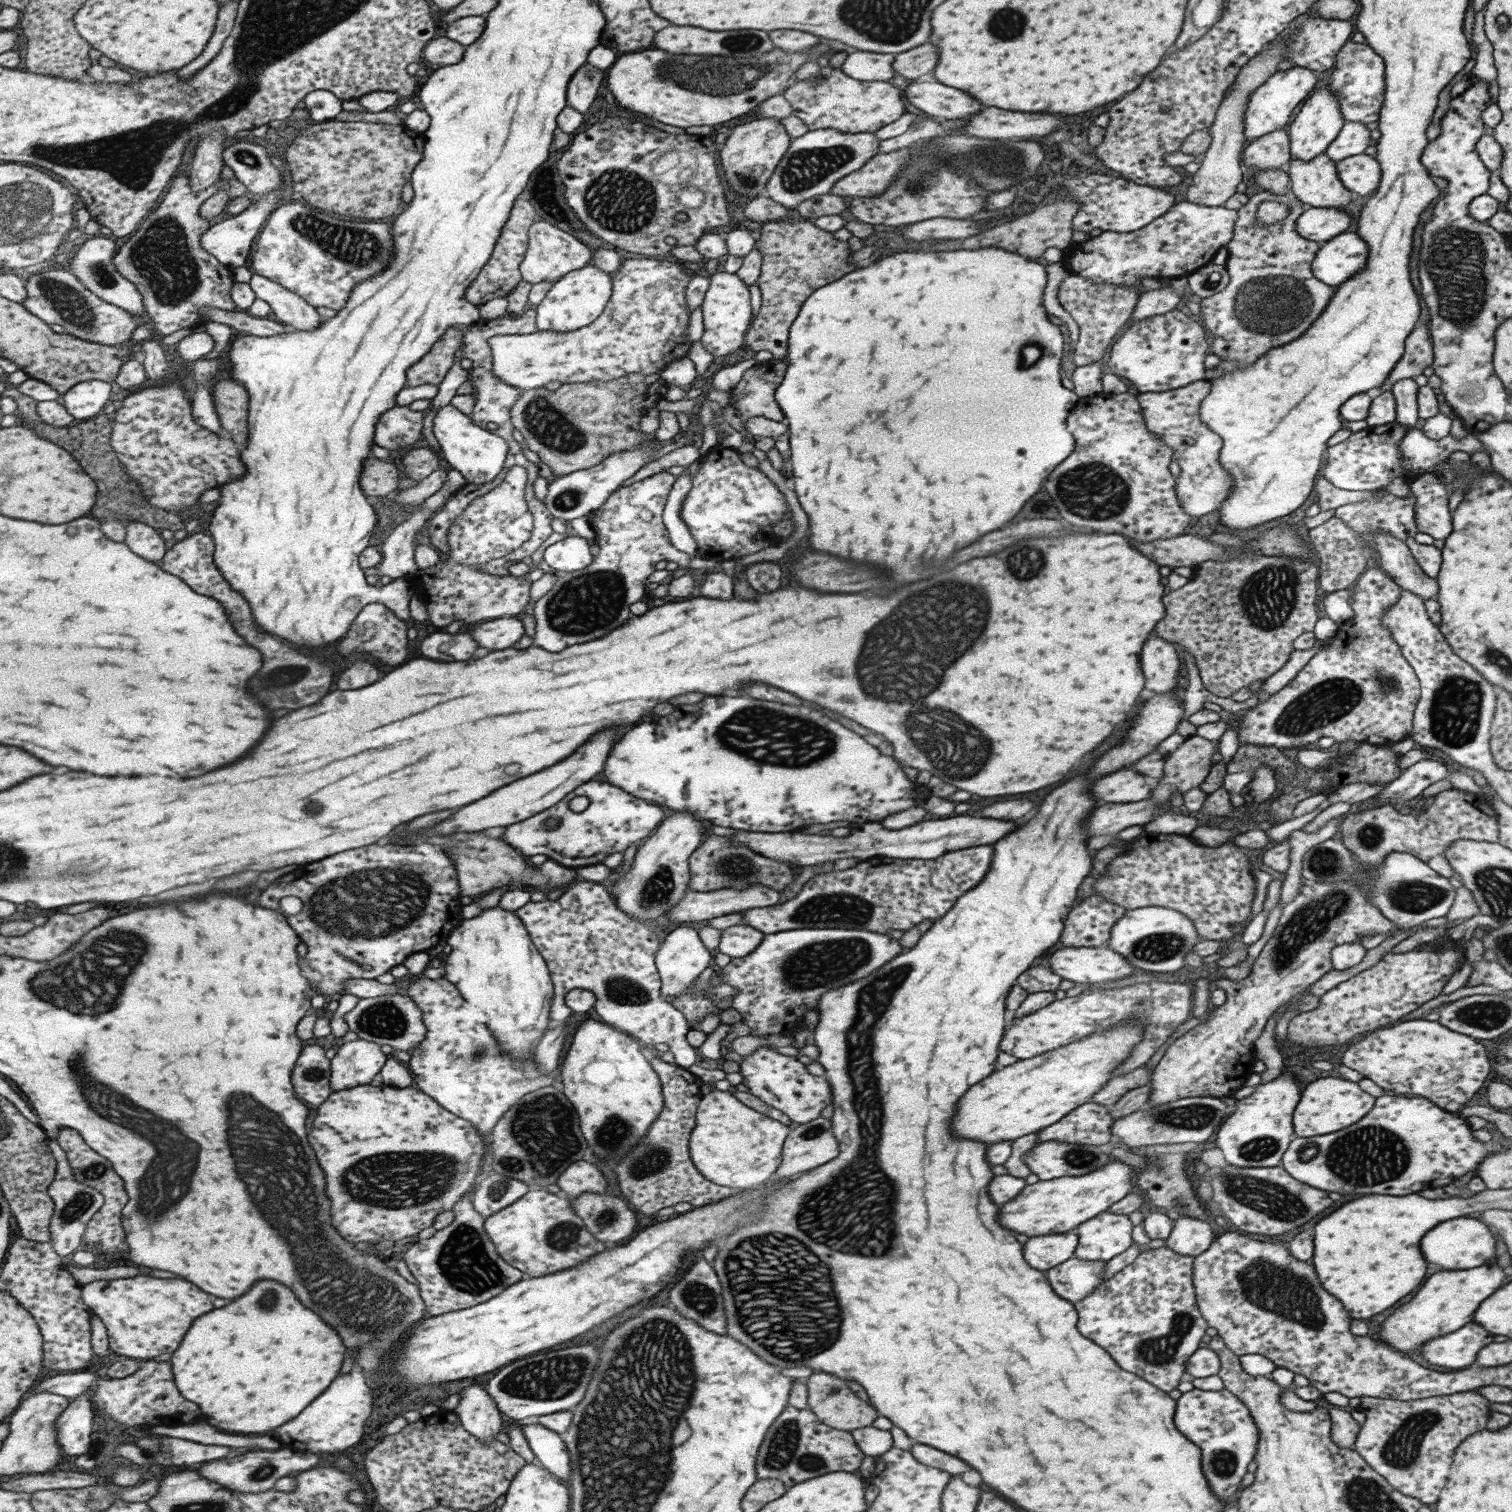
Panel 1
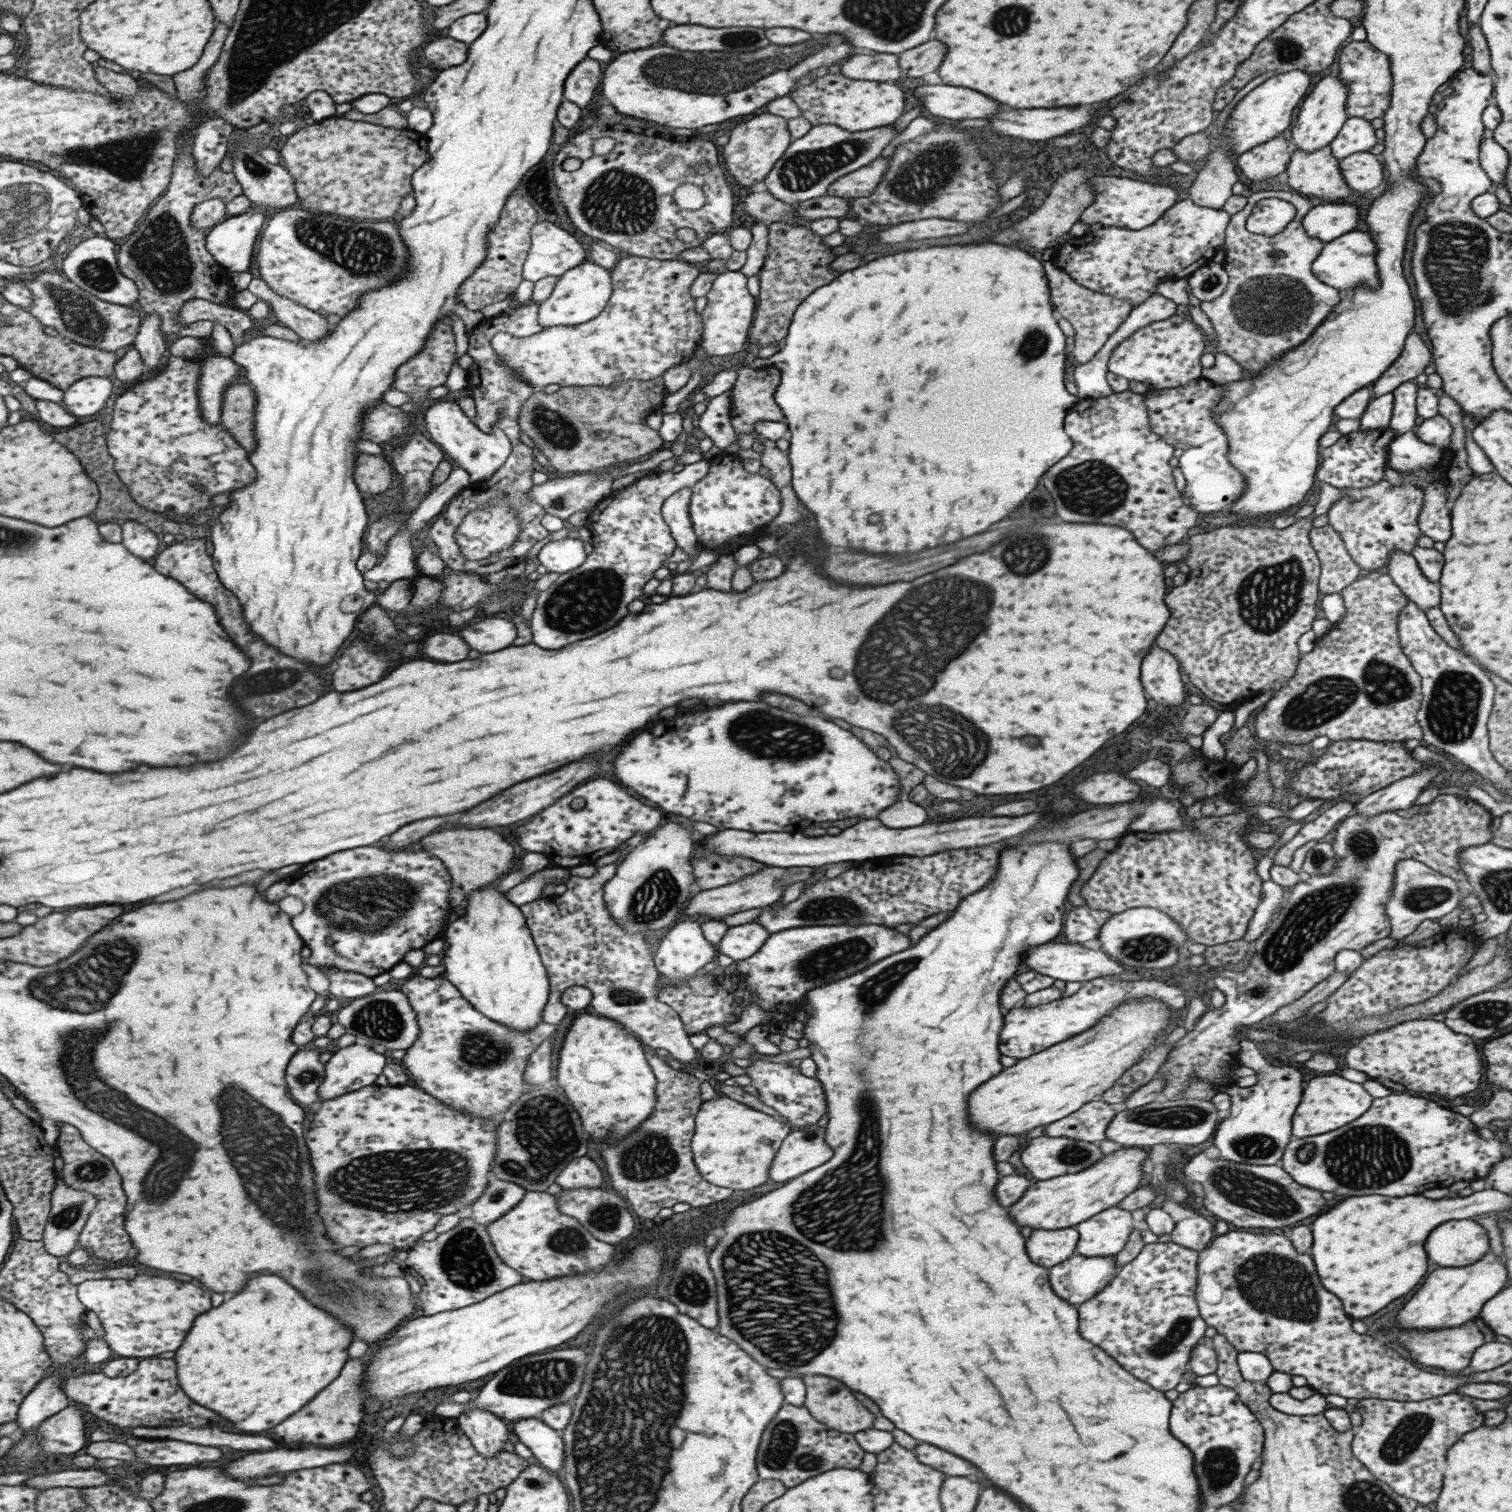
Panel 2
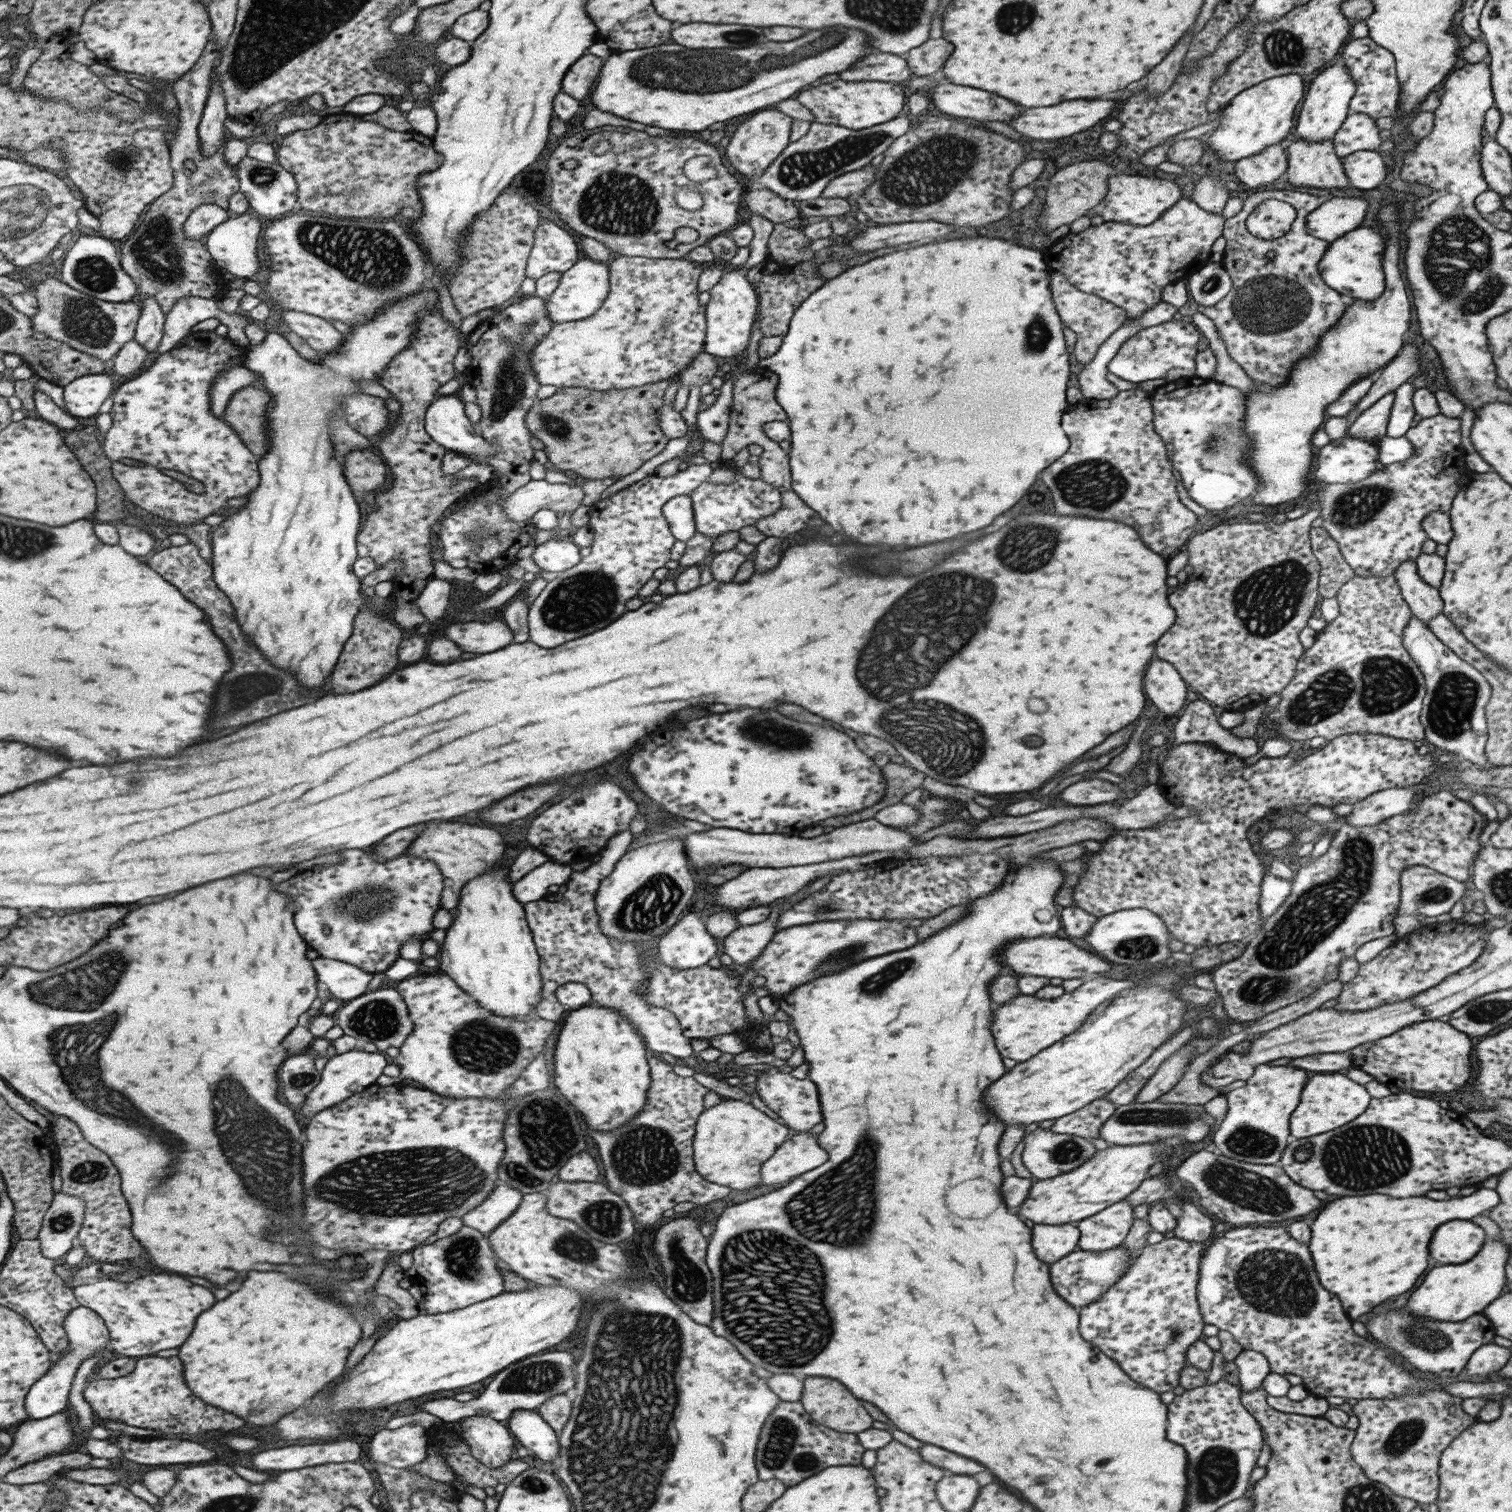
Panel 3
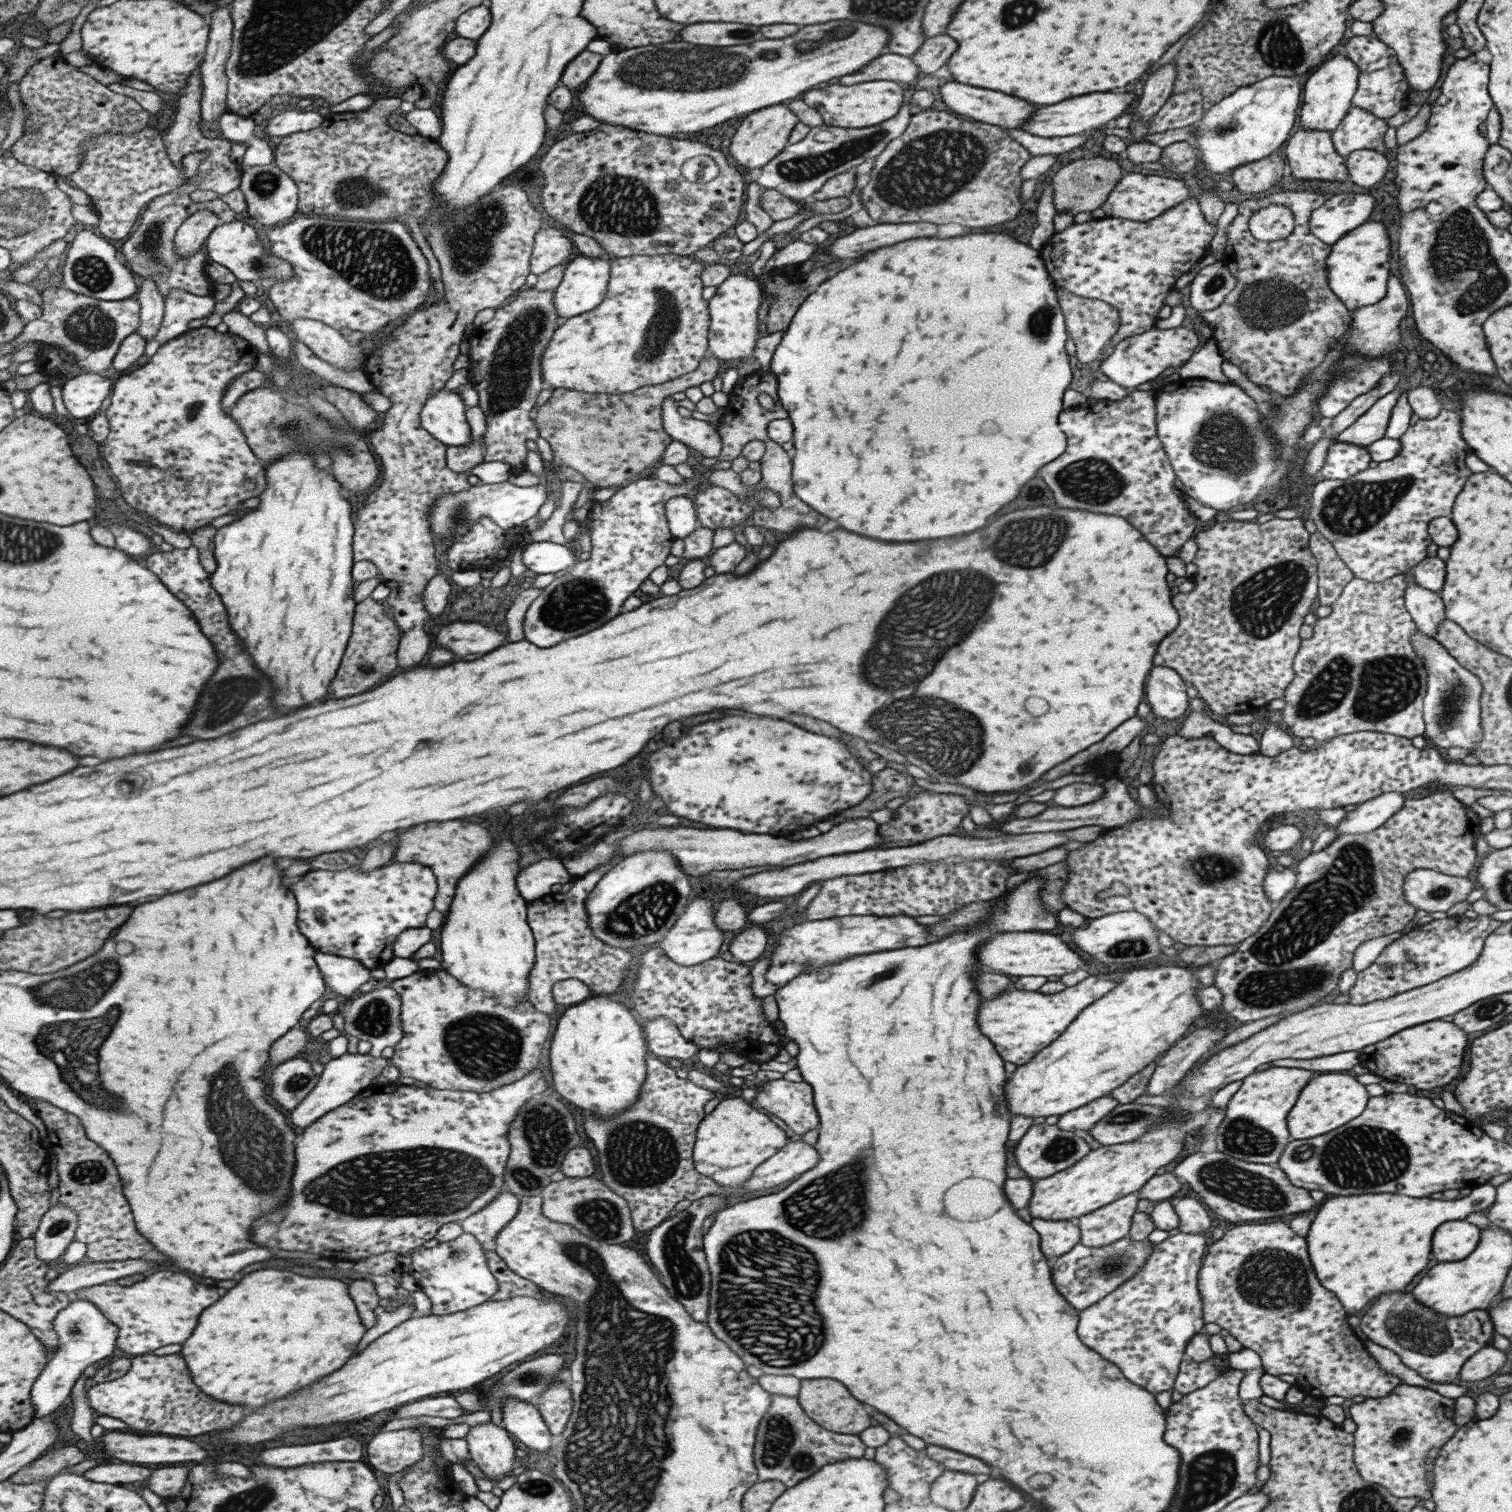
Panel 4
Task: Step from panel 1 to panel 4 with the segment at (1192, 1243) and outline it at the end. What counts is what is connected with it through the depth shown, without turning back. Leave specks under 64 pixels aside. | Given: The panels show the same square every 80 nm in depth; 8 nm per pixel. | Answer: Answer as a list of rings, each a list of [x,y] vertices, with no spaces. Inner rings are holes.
[[[1187,1196],[1177,1200],[1177,1204],[1172,1208],[1177,1218],[1179,1218],[1177,1226],[1179,1232],[1206,1234],[1211,1221],[1208,1210],[1203,1206],[1203,1203]]]

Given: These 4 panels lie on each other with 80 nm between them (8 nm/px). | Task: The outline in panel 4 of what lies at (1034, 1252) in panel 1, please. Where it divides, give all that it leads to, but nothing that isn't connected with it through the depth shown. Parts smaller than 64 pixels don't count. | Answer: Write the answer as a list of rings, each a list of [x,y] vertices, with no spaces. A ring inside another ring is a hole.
[[[1032,1218],[1028,1225],[1038,1234],[1039,1252],[1050,1261],[1069,1252],[1080,1242],[1080,1230],[1070,1220]]]

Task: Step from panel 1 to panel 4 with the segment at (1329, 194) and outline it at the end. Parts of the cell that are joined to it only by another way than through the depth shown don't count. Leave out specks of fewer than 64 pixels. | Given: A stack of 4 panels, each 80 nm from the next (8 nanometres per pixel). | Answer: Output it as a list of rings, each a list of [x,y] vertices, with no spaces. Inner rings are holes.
[[[1298,129],[1284,142],[1285,161],[1290,174],[1297,180],[1343,181],[1348,175],[1344,157],[1335,152],[1329,131],[1306,131]]]

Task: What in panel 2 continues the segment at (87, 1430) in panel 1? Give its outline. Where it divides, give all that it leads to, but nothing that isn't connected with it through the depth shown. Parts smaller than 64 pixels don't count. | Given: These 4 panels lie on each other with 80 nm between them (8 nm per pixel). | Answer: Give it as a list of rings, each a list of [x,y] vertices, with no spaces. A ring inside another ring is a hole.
[[[70,1404],[64,1411],[50,1416],[38,1428],[40,1445],[47,1455],[70,1455],[89,1444],[87,1420],[81,1407]]]

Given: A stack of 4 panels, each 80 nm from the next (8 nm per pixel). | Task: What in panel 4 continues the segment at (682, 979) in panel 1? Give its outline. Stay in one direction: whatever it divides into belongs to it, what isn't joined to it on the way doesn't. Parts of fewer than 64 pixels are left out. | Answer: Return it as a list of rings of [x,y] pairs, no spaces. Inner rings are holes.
[[[698,897],[686,904],[684,911],[677,917],[673,926],[663,935],[659,941],[659,947],[665,954],[681,966],[693,966],[712,959],[723,942],[723,933],[714,923],[714,911],[711,908],[709,898]]]

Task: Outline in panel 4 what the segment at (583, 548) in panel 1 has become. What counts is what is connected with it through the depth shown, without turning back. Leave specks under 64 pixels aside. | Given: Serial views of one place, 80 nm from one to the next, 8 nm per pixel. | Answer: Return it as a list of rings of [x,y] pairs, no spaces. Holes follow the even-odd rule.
[[[547,541],[522,545],[521,562],[528,571],[538,574],[560,574],[559,570],[572,566],[577,558],[571,547]]]

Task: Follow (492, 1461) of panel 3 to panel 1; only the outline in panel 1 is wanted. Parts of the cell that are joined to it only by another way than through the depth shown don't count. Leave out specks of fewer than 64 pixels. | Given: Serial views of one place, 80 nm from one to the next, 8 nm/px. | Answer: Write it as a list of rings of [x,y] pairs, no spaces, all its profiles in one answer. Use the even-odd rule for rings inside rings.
[[[473,1383],[459,1393],[462,1394],[462,1399],[454,1411],[460,1416],[465,1430],[480,1442],[489,1442],[491,1438],[495,1438],[495,1434],[499,1434],[503,1428],[503,1420],[502,1414],[488,1395],[487,1388],[483,1390]]]

